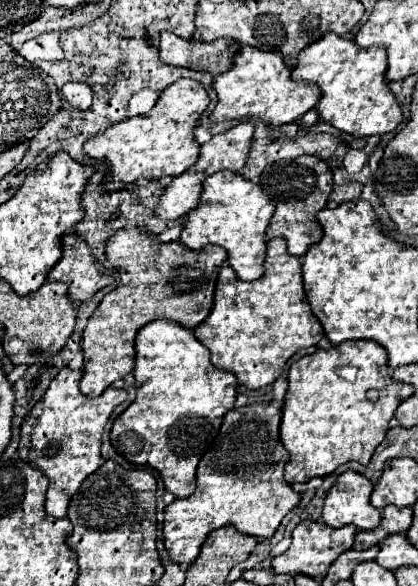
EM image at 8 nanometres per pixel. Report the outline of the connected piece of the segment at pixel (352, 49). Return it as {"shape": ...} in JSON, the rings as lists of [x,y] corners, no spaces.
{"shape":[[[326,33],[320,41],[314,41],[298,55],[298,65],[292,71],[294,81],[318,83],[322,97],[316,105],[320,117],[340,131],[356,137],[384,135],[394,131],[402,121],[402,109],[390,91],[386,79],[386,49],[370,47],[362,49],[350,39],[342,39],[336,33]]]}

